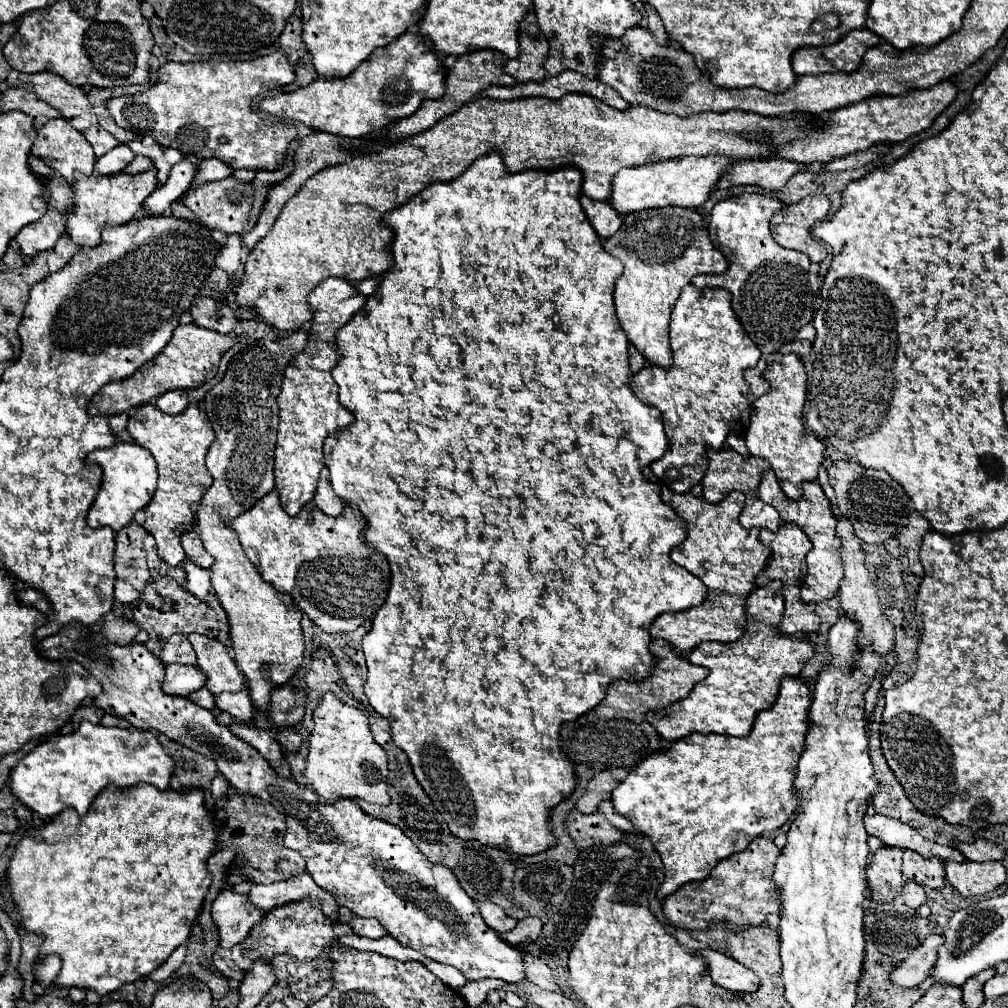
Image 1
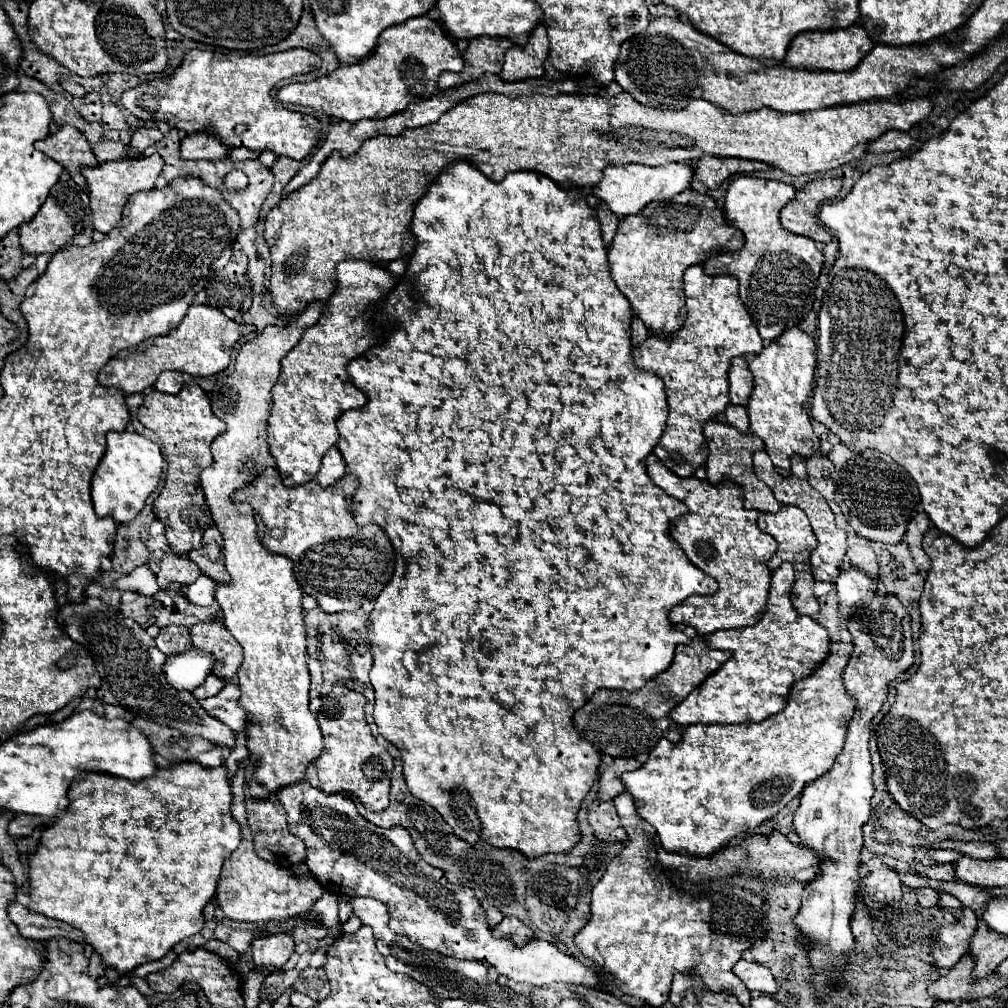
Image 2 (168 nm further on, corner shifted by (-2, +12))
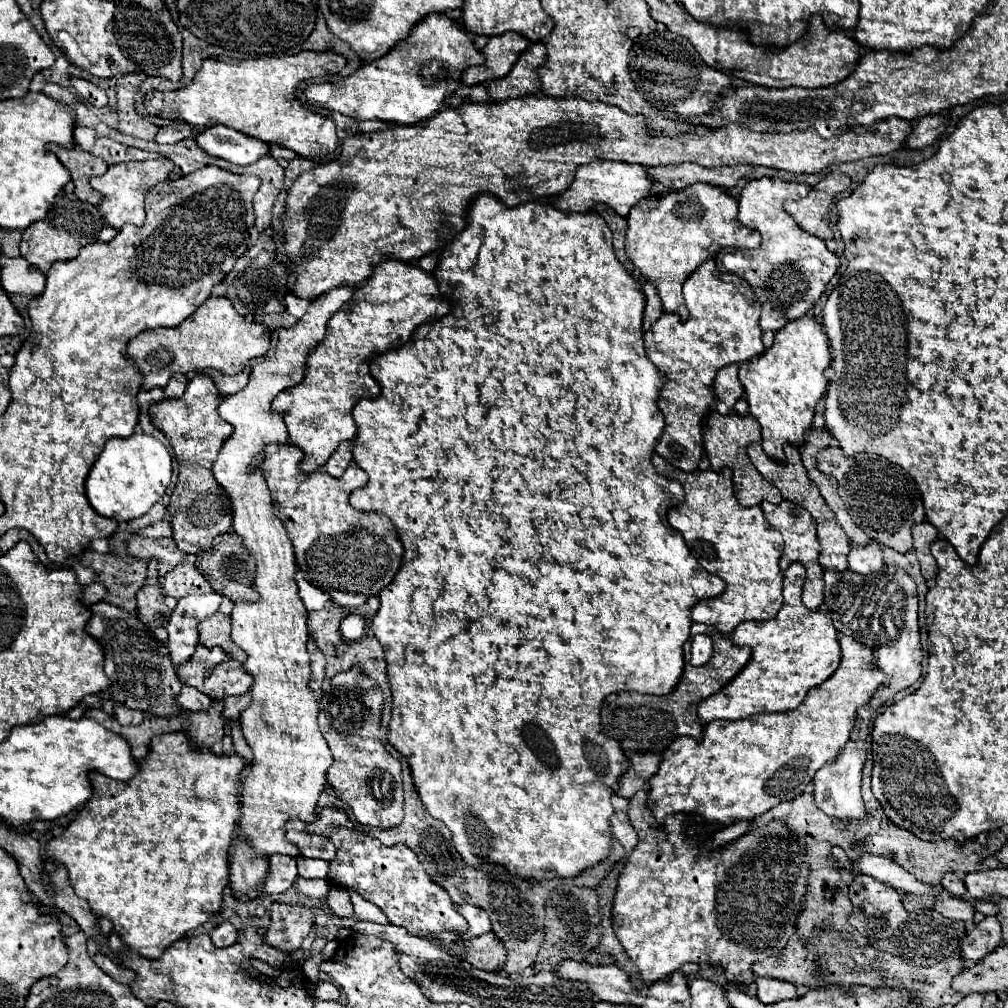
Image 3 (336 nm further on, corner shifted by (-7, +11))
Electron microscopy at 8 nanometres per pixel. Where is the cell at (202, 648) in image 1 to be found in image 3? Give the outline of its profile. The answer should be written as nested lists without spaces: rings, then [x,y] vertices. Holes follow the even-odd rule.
[[[221,611],[199,623],[199,643],[205,647],[223,647],[229,659],[237,659],[241,663],[247,659],[243,649],[231,641],[231,619]]]

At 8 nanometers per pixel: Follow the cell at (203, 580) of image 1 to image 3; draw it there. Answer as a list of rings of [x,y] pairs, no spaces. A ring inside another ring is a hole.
[[[207,593],[207,595],[187,595],[183,599],[179,599],[177,607],[173,609],[173,615],[167,623],[167,631],[169,631],[169,655],[173,665],[181,665],[183,661],[187,661],[197,643],[199,643],[199,635],[197,635],[197,625],[207,619],[209,615],[213,615],[219,605],[223,601],[223,595],[219,593]]]

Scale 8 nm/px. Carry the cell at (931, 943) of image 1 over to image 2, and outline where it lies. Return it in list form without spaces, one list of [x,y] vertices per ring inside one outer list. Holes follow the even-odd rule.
[[[966,910],[962,920],[940,930],[940,938],[932,950],[934,964],[938,966],[940,972],[950,970],[968,952],[970,938],[976,932],[976,924],[978,924],[976,914],[972,910]]]

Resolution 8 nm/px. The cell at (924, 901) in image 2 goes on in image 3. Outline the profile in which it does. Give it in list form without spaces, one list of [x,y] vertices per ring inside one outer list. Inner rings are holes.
[[[957,897],[939,899],[939,901],[935,901],[933,909],[939,911],[943,917],[953,919],[953,921],[973,921],[973,915],[975,915],[973,903],[957,899]]]

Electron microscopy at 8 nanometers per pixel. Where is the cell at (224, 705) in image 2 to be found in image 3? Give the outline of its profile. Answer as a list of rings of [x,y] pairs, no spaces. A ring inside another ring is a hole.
[[[183,685],[181,693],[177,695],[177,703],[183,709],[189,709],[189,711],[203,711],[203,709],[211,709],[213,707],[213,699],[211,697],[207,697],[199,689],[187,687],[187,685]]]

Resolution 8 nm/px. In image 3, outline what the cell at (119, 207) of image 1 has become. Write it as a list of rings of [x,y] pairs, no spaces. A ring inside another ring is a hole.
[[[153,159],[153,161],[137,161],[137,163],[127,163],[127,165],[111,165],[107,169],[105,175],[101,177],[91,177],[91,187],[97,189],[103,199],[97,205],[105,217],[105,221],[115,227],[117,231],[131,223],[141,227],[145,223],[145,209],[143,209],[143,201],[145,201],[145,193],[159,181],[169,179],[173,171],[173,161],[171,159]]]

